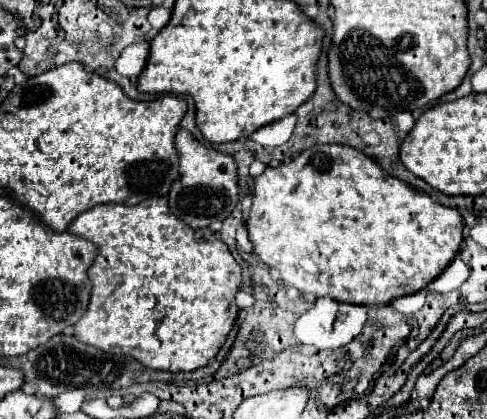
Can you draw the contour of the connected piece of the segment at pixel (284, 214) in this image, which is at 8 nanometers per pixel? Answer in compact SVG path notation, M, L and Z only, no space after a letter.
M316 144L304 152L300 152L294 160L288 164L280 164L276 168L268 166L258 178L254 178L252 184L252 208L248 212L248 218L244 220L248 228L248 236L252 242L252 252L270 268L280 274L280 280L298 288L300 294L312 294L314 298L332 298L336 302L348 302L348 304L360 304L360 306L372 306L372 304L388 304L394 298L414 294L428 286L436 276L442 274L442 270L452 262L452 258L458 252L458 246L462 242L462 218L454 208L446 208L442 204L436 204L428 194L418 192L404 184L398 178L392 178L386 174L374 160L368 160L364 154L360 154L354 148L338 146L338 144Z

